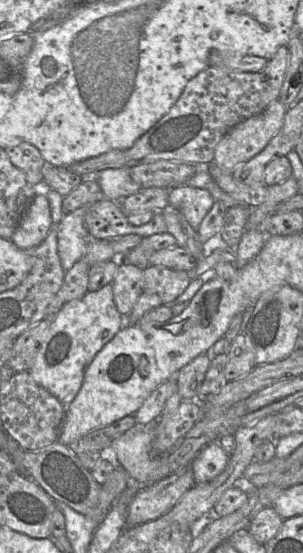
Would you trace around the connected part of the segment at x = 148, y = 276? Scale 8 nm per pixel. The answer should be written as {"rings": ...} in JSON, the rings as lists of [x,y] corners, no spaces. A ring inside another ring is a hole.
{"rings":[[[148,266],[143,270],[142,291],[156,293],[163,305],[171,305],[187,289],[191,280],[186,271]]]}

